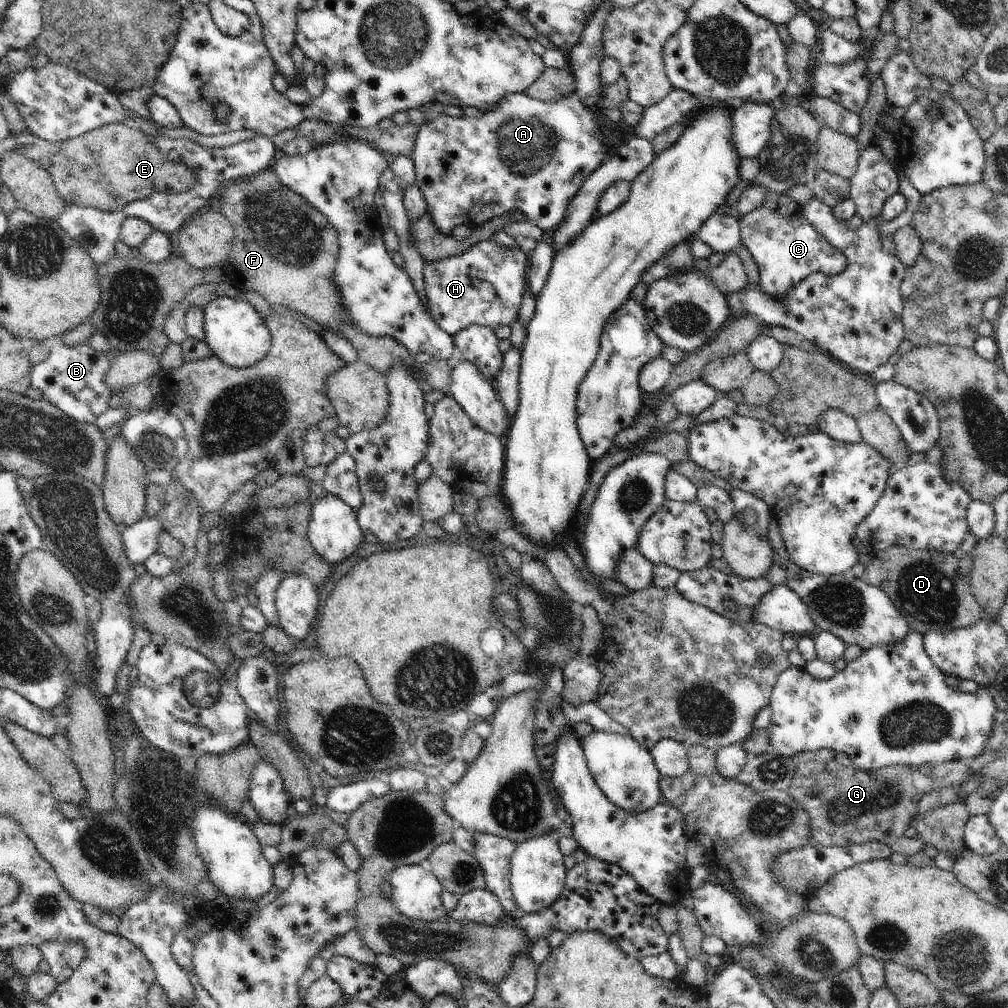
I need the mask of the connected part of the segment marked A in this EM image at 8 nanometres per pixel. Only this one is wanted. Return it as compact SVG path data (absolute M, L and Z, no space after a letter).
M524 91L519 93L506 94L493 109L485 110L482 116L478 117L451 117L442 112L438 118L421 125L419 135L417 136L411 157L415 166L414 184L422 191L425 196L426 210L433 220L433 225L446 236L460 225L469 227L479 227L493 218L501 217L510 212L516 212L526 216L536 226L539 226L545 233L552 233L566 216L568 205L578 194L586 179L604 162L608 156L608 150L605 138L609 137L609 130L604 131L599 123L595 121L595 113L587 109L573 92L568 98L557 100L556 102L544 102L531 96Z

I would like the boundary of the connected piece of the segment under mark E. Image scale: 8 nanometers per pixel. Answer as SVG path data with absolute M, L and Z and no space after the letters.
M131 121L110 123L85 132L76 138L55 143L38 138L30 132L10 135L16 138L19 146L19 149L14 152L22 153L43 166L52 175L56 190L68 205L117 211L132 201L148 198L154 192L164 192L169 195L185 192L193 186L195 181L193 169L184 166L182 162L171 160L155 145L152 136L141 132Z

